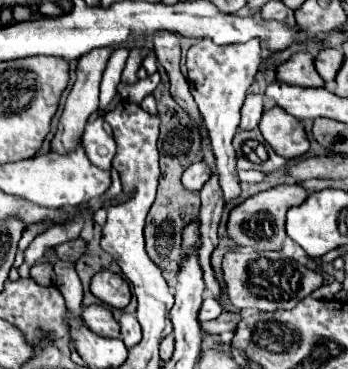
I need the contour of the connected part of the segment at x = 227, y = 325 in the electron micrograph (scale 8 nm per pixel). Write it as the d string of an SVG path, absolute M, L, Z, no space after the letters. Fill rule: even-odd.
M224 311L218 319L214 319L214 321L210 321L210 323L204 323L202 329L204 329L204 333L216 333L216 335L230 333L230 331L240 323L240 319L242 319L240 313Z

